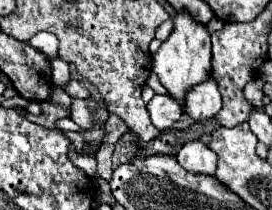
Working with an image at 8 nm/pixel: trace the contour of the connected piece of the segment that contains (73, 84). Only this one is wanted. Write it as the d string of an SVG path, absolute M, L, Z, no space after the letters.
M71 80L71 82L67 84L65 92L67 92L69 96L73 96L73 98L83 98L83 100L91 98L91 92L89 92L89 90L79 82L79 80Z

